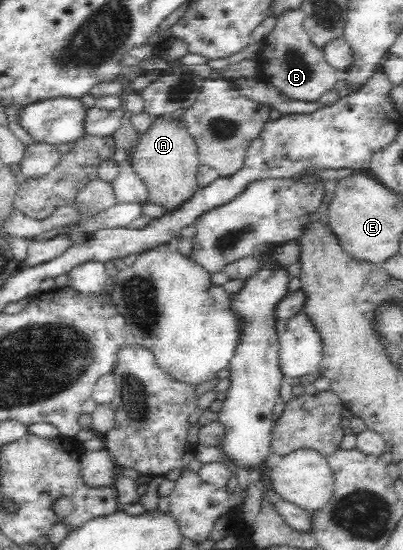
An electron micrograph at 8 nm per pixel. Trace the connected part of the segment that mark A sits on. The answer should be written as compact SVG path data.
M166 117L153 119L150 128L141 136L136 152L132 154L133 172L148 189L147 203L162 206L166 214L175 212L194 197L199 188L196 179L199 166L193 136L190 136L178 121L167 120Z

